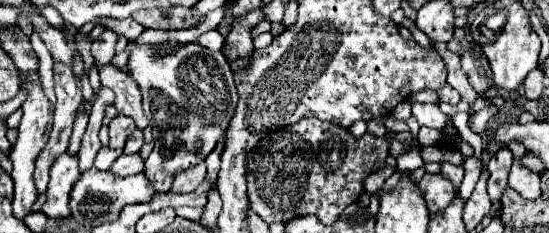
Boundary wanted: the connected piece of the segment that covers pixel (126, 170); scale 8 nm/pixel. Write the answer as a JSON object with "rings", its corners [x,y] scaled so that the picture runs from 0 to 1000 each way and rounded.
{"rings":[[[251,661],[244,670],[219,670],[204,712],[200,712],[200,738],[211,747],[211,755],[240,755],[240,747],[251,747],[262,730],[262,695]]]}

